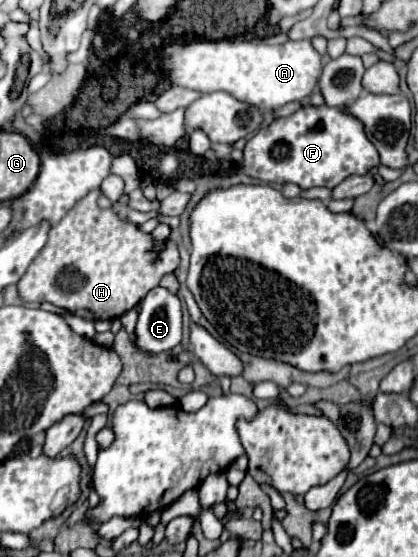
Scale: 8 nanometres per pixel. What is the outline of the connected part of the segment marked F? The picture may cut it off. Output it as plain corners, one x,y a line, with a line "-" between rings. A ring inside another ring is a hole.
302,107
288,117
278,117
268,127
260,129
244,147
244,173
266,183
296,183
302,189
330,187
348,179
350,175
366,175
372,167
378,167
378,151
366,139
364,127
358,119
342,113
338,107

